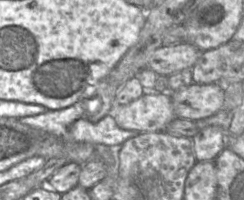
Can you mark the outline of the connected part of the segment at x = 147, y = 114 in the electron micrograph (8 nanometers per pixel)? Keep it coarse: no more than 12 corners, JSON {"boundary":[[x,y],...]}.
{"boundary":[[145,92],[112,116],[121,129],[164,131],[176,118],[171,94]]}

